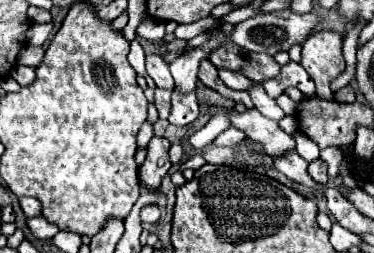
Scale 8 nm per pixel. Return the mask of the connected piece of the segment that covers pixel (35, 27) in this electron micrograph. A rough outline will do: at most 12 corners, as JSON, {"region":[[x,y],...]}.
{"region":[[51,22],[31,24],[27,44],[43,46],[49,40]]}

